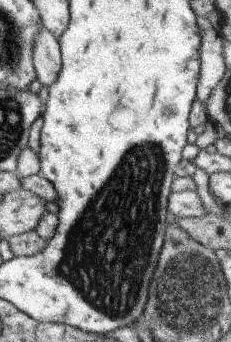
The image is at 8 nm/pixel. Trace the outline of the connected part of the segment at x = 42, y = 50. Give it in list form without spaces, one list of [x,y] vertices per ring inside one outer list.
[[[42,28],[34,37],[32,52],[31,59],[38,82],[48,88],[55,81],[61,67],[59,44],[55,36]]]

